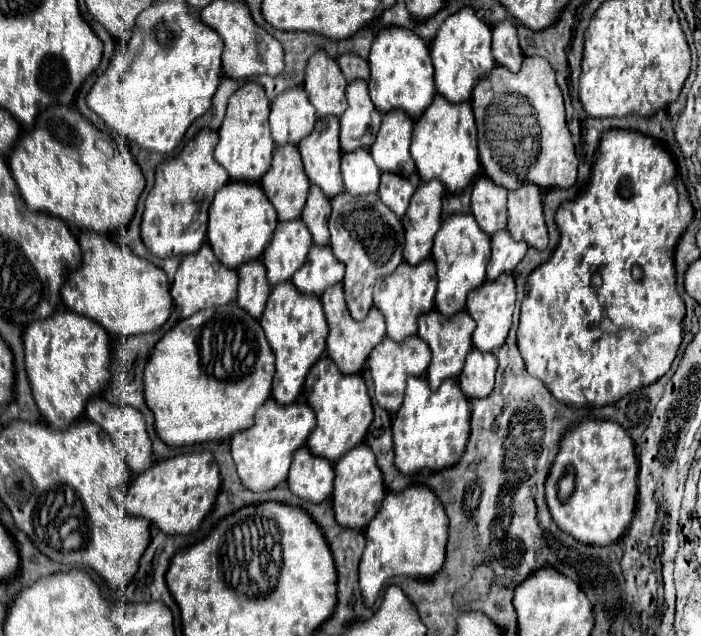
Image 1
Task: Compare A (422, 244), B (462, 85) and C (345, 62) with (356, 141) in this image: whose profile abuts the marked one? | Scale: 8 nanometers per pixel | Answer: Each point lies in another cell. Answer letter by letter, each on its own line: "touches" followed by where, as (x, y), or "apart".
A: apart
B: apart
C: touches (358, 79)

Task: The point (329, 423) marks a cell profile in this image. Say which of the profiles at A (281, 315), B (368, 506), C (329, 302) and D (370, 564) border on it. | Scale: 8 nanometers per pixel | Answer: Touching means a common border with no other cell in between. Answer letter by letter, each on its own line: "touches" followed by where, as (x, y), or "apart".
A: touches (308, 372)
B: touches (349, 451)
C: touches (338, 366)
D: apart

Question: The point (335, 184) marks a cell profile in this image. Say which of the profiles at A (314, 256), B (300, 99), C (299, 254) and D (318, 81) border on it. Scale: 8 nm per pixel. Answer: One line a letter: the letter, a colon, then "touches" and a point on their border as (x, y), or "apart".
A: apart
B: touches (310, 133)
C: apart
D: touches (328, 116)

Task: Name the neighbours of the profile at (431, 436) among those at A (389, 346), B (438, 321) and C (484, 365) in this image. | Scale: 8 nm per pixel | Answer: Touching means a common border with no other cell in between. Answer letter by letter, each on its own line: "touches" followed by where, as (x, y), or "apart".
A: touches (404, 390)
B: touches (439, 385)
C: touches (462, 390)

